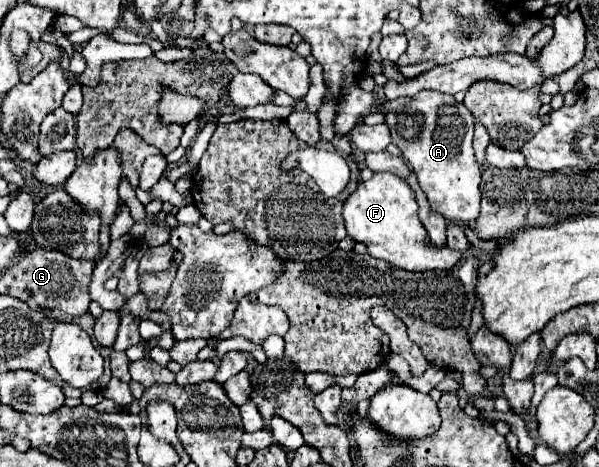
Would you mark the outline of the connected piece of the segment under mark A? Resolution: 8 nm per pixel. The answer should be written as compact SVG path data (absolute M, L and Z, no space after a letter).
M420 91L414 97L398 97L394 101L384 101L380 107L384 113L384 121L390 127L392 143L400 147L402 157L406 159L412 173L418 177L418 185L426 193L430 207L446 217L446 221L470 223L478 217L480 211L480 165L474 159L472 151L472 133L474 133L474 117L472 113L458 103L452 95L440 91Z

